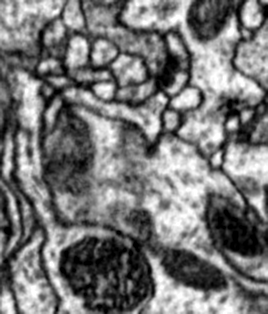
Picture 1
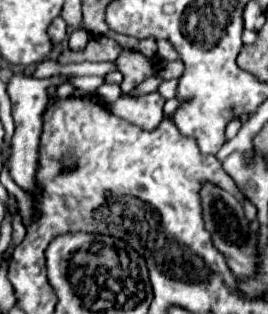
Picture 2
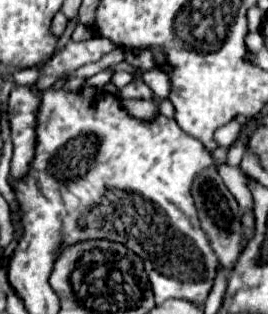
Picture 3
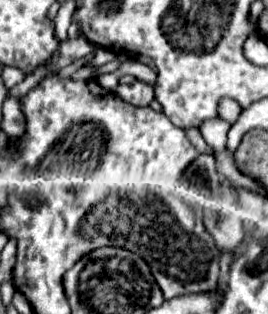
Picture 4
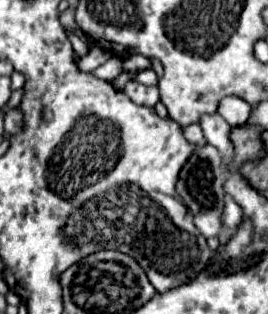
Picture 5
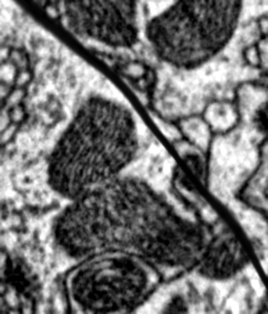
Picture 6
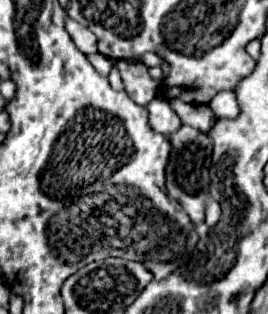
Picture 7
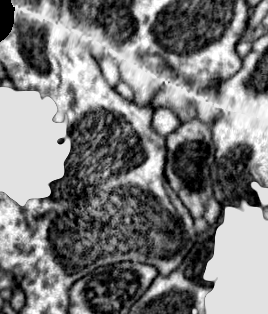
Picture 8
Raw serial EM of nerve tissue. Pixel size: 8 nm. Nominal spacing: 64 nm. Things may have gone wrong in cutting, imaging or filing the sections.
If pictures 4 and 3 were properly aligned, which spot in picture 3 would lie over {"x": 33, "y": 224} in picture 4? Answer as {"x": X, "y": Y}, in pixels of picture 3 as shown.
{"x": 26, "y": 222}

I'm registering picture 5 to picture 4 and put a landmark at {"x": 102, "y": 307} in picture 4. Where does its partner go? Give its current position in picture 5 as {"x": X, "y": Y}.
{"x": 95, "y": 305}

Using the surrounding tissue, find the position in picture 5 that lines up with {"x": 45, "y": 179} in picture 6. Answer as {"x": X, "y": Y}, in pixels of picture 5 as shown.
{"x": 37, "y": 186}

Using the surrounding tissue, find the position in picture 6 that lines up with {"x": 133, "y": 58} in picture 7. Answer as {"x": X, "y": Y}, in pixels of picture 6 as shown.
{"x": 123, "y": 66}

